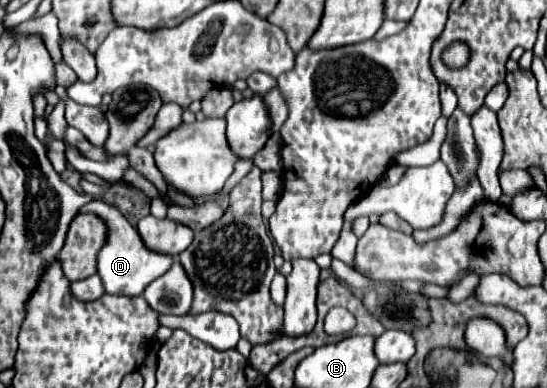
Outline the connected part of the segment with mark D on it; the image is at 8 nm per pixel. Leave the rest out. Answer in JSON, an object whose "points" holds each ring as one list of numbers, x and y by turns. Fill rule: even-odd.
{"points":[[92,200,88,204,84,204,80,208,79,213,94,213,104,220,104,224,108,226,106,232,106,242,98,252,98,276,102,278,102,286,106,290,106,294,124,294,124,296,140,296,144,292,144,288,156,280,158,276,162,276,170,264,172,258,168,256,160,256,152,250,148,250,138,234,138,230,132,228,132,224,112,206,106,204,102,200]]}

